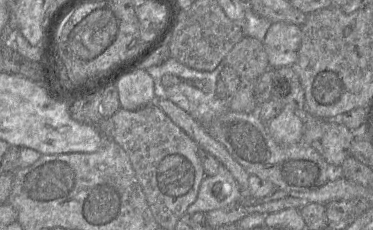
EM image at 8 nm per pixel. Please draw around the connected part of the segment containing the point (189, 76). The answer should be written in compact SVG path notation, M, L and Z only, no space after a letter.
M170 57L162 65L149 67L146 71L154 81L154 92L157 99L172 101L207 130L215 118L229 109L229 100L219 99L215 93L219 74L225 66L224 58L213 71L198 71Z

